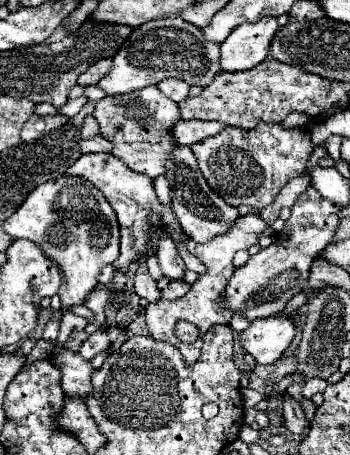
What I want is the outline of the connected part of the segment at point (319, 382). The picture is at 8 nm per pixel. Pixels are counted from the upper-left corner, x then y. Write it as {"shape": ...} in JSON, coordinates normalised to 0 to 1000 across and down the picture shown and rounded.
{"shape":[[[891,831],[869,844],[863,866],[869,866],[869,875],[891,875],[903,862],[926,862],[931,848],[937,848],[937,840],[926,831]]]}

